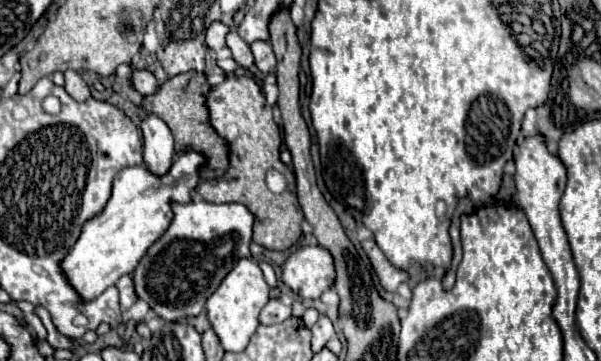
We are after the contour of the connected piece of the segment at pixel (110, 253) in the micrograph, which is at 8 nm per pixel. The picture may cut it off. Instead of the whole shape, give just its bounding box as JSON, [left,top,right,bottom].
[62,149,208,301]

